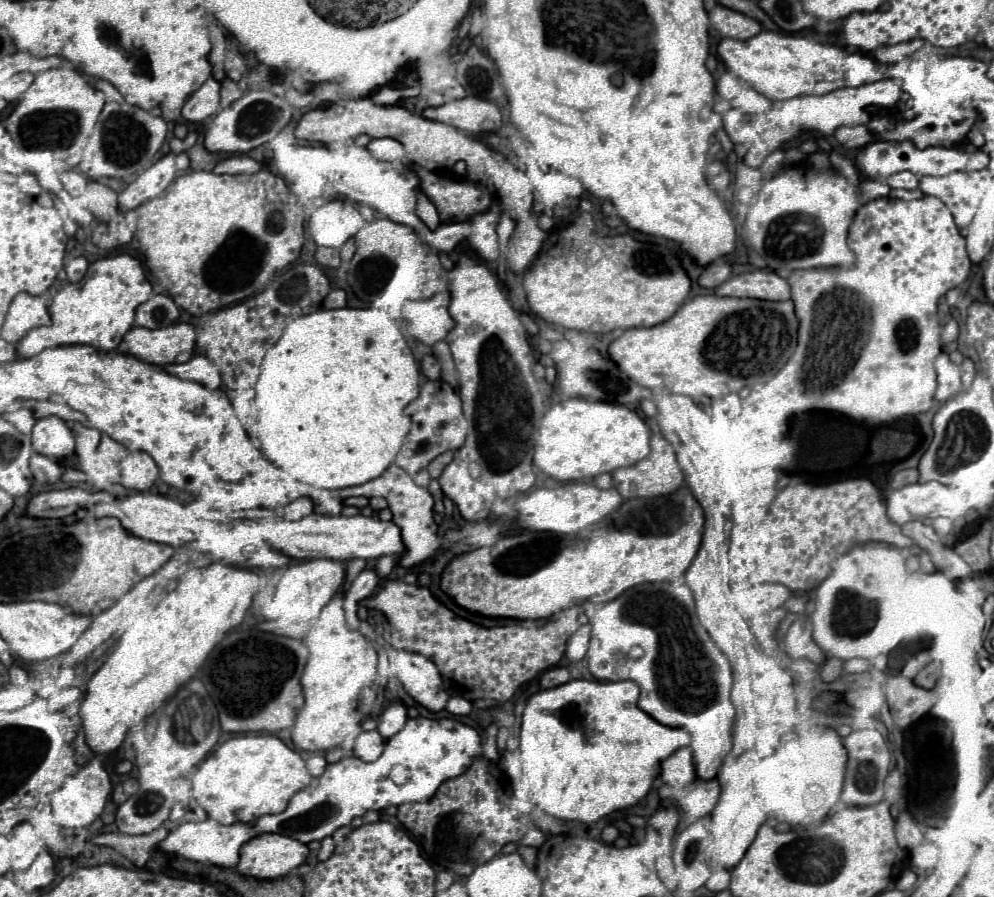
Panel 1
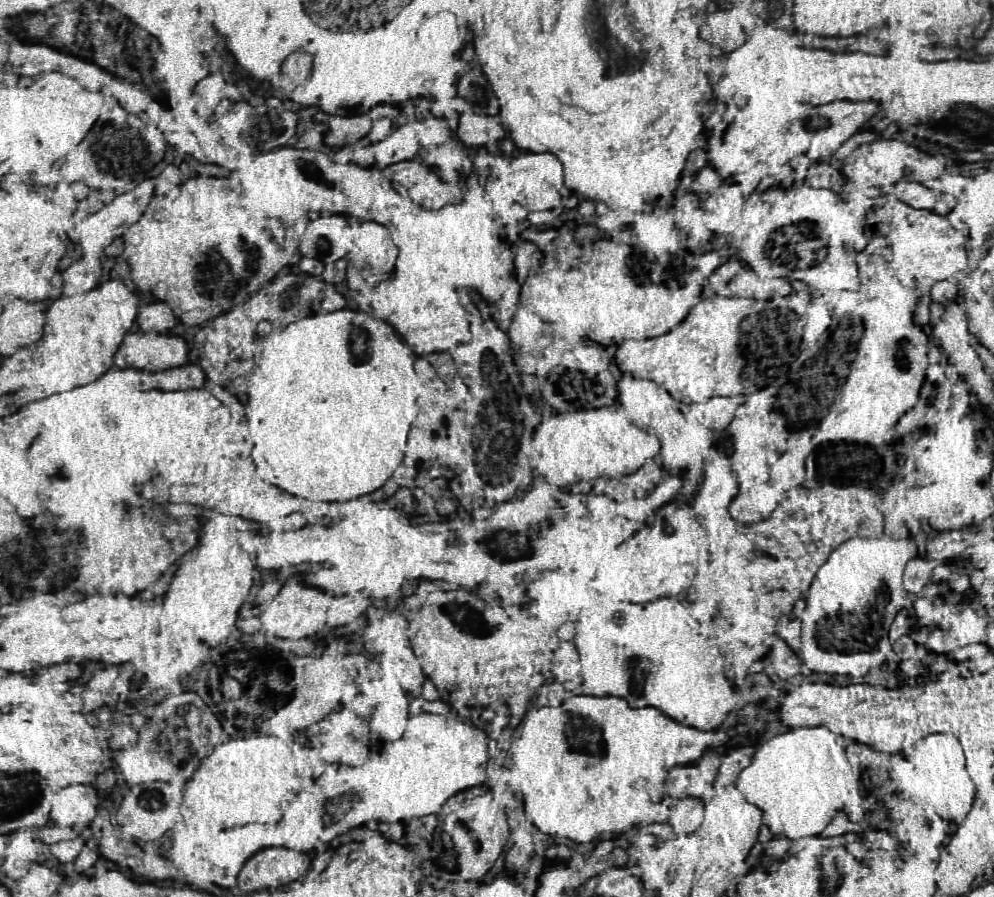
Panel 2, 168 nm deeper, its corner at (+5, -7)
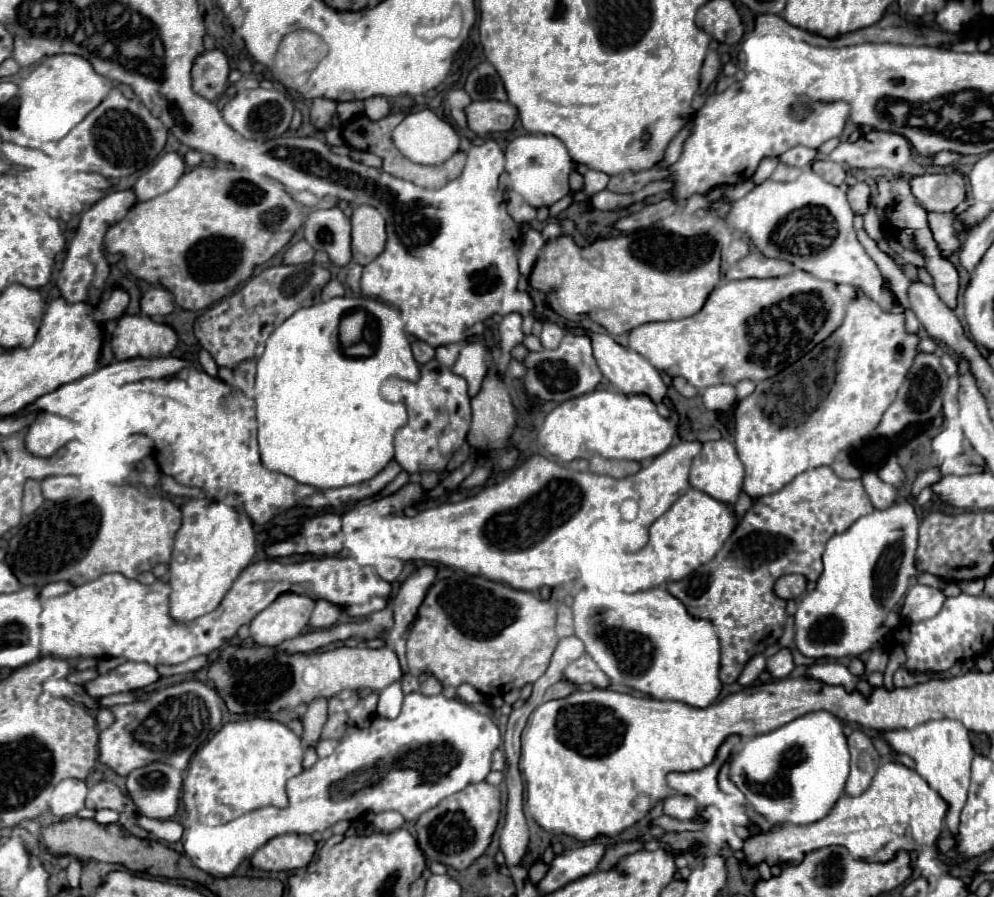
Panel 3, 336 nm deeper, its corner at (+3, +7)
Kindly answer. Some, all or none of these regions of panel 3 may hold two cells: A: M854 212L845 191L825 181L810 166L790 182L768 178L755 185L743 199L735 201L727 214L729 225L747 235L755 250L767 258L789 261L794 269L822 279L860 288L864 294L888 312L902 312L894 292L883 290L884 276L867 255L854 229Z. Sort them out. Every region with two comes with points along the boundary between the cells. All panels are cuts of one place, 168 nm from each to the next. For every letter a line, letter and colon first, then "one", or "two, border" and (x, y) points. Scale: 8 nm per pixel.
A: one

